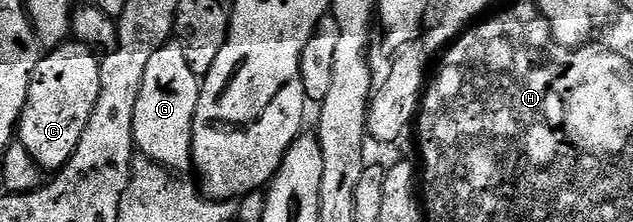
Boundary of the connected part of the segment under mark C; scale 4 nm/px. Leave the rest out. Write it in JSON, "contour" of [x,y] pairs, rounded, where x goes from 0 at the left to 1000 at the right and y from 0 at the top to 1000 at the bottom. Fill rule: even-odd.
{"contour":[[[104,185],[95,212],[66,243],[55,293],[55,329],[49,347],[46,432],[36,473],[33,541],[27,554],[25,622],[55,707],[66,775],[88,779],[106,743],[106,725],[118,689],[125,635],[131,617],[131,581],[144,545],[144,509],[150,491],[150,455],[156,455],[156,347],[160,342],[160,266],[145,225],[136,221],[120,185]]]}

